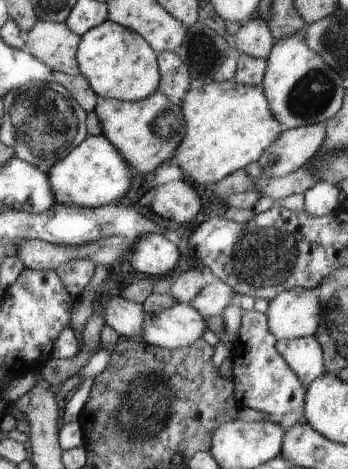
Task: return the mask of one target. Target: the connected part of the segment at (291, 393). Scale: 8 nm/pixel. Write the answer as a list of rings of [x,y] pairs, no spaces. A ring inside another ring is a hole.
[[[254,309],[246,310],[241,317],[241,326],[227,363],[229,376],[238,389],[239,407],[250,407],[270,415],[304,410],[306,387],[277,350],[278,339],[269,330],[268,321],[265,313]]]

